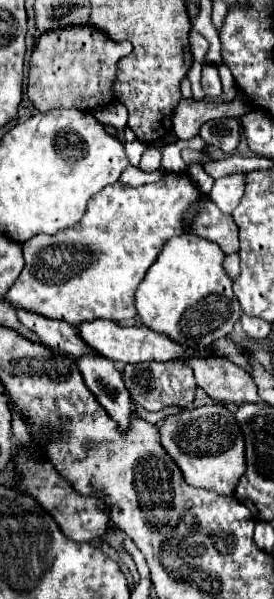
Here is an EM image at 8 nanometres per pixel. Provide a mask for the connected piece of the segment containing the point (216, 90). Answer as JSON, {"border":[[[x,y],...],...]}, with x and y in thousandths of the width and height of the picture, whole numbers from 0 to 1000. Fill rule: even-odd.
{"border":[[[741,109],[734,145],[763,165],[792,165],[807,159],[807,132],[785,109]]]}

